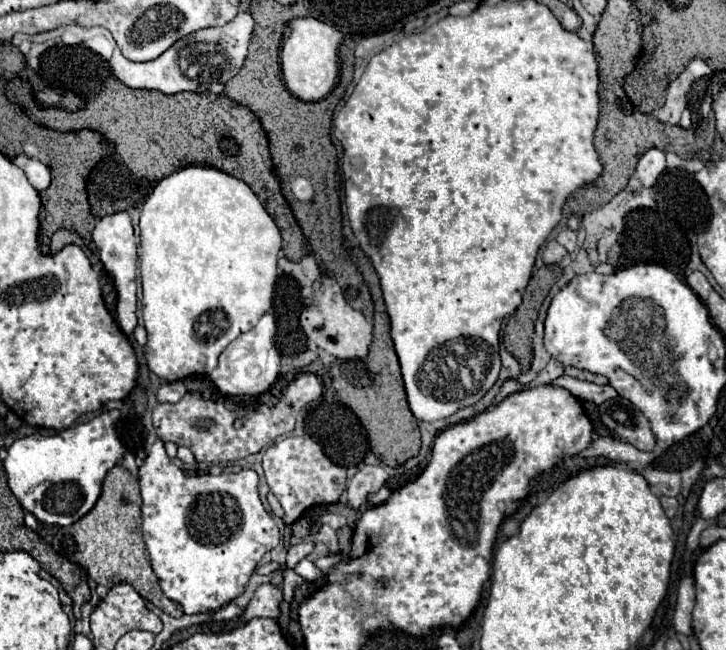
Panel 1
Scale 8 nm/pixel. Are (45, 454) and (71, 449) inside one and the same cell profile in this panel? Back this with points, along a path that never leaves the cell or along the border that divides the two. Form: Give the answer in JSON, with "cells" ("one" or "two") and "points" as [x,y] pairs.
{"cells":"one","points":[[59,458]]}

